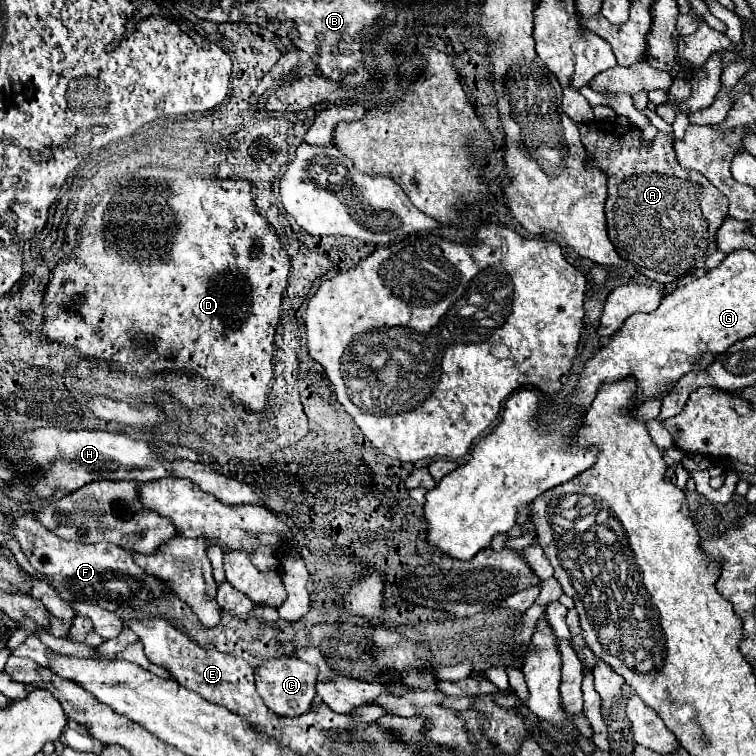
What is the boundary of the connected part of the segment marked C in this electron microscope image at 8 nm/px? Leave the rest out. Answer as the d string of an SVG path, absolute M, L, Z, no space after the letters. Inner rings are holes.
M274 657L266 659L258 669L256 669L256 691L266 703L270 711L276 715L284 717L298 717L304 711L310 709L312 699L314 699L314 685L318 677L318 669L314 665L308 665L300 661L298 657Z

